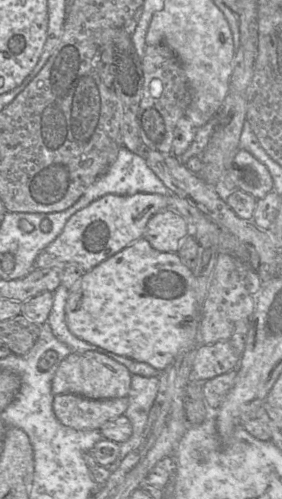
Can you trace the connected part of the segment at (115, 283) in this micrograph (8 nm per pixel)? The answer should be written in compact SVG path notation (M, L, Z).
M139 238L118 253L95 266L90 271L86 272L70 289L65 305L67 326L71 333L90 344L104 348L119 356L147 363L158 371L163 371L174 361L181 350L189 348L189 346L199 345L201 311L199 310L196 301L194 280L193 271L182 262L178 253L157 251L150 245L146 238Z

